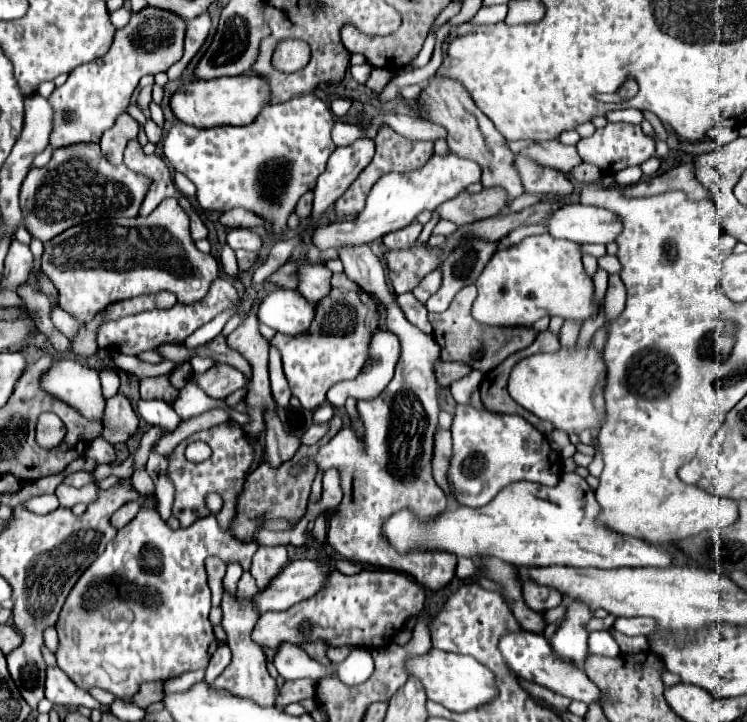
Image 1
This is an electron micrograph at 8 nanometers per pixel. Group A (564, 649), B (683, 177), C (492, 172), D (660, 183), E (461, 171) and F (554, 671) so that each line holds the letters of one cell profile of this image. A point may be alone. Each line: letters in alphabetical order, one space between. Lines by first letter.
A
B D
C
E
F

